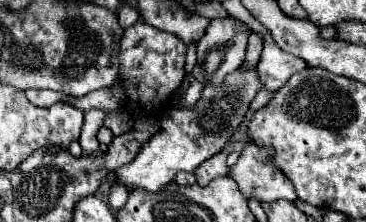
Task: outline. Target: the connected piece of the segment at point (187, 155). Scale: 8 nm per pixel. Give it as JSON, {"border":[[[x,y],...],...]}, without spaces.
{"border":[[[237,69],[231,73],[231,77],[225,79],[221,87],[207,85],[195,109],[169,109],[161,115],[161,131],[143,145],[139,155],[129,165],[123,165],[115,171],[115,183],[123,185],[127,191],[147,189],[155,193],[169,185],[179,171],[195,171],[205,159],[213,157],[225,147],[233,131],[241,125],[249,103],[259,91],[261,83],[255,69]]]}

